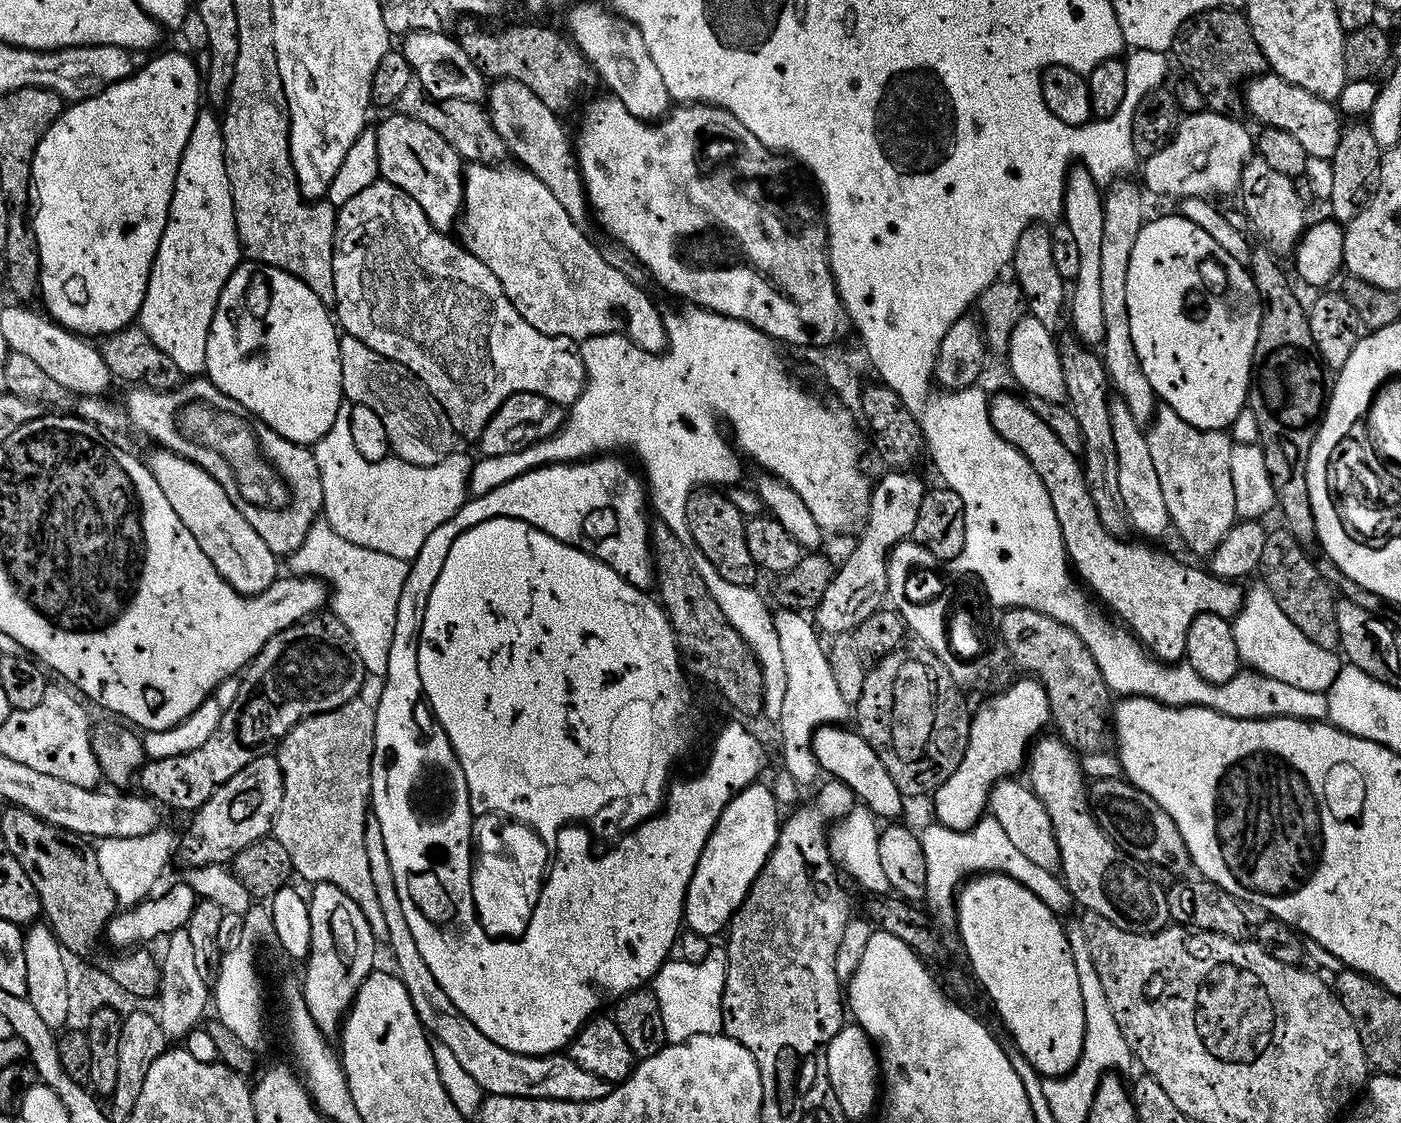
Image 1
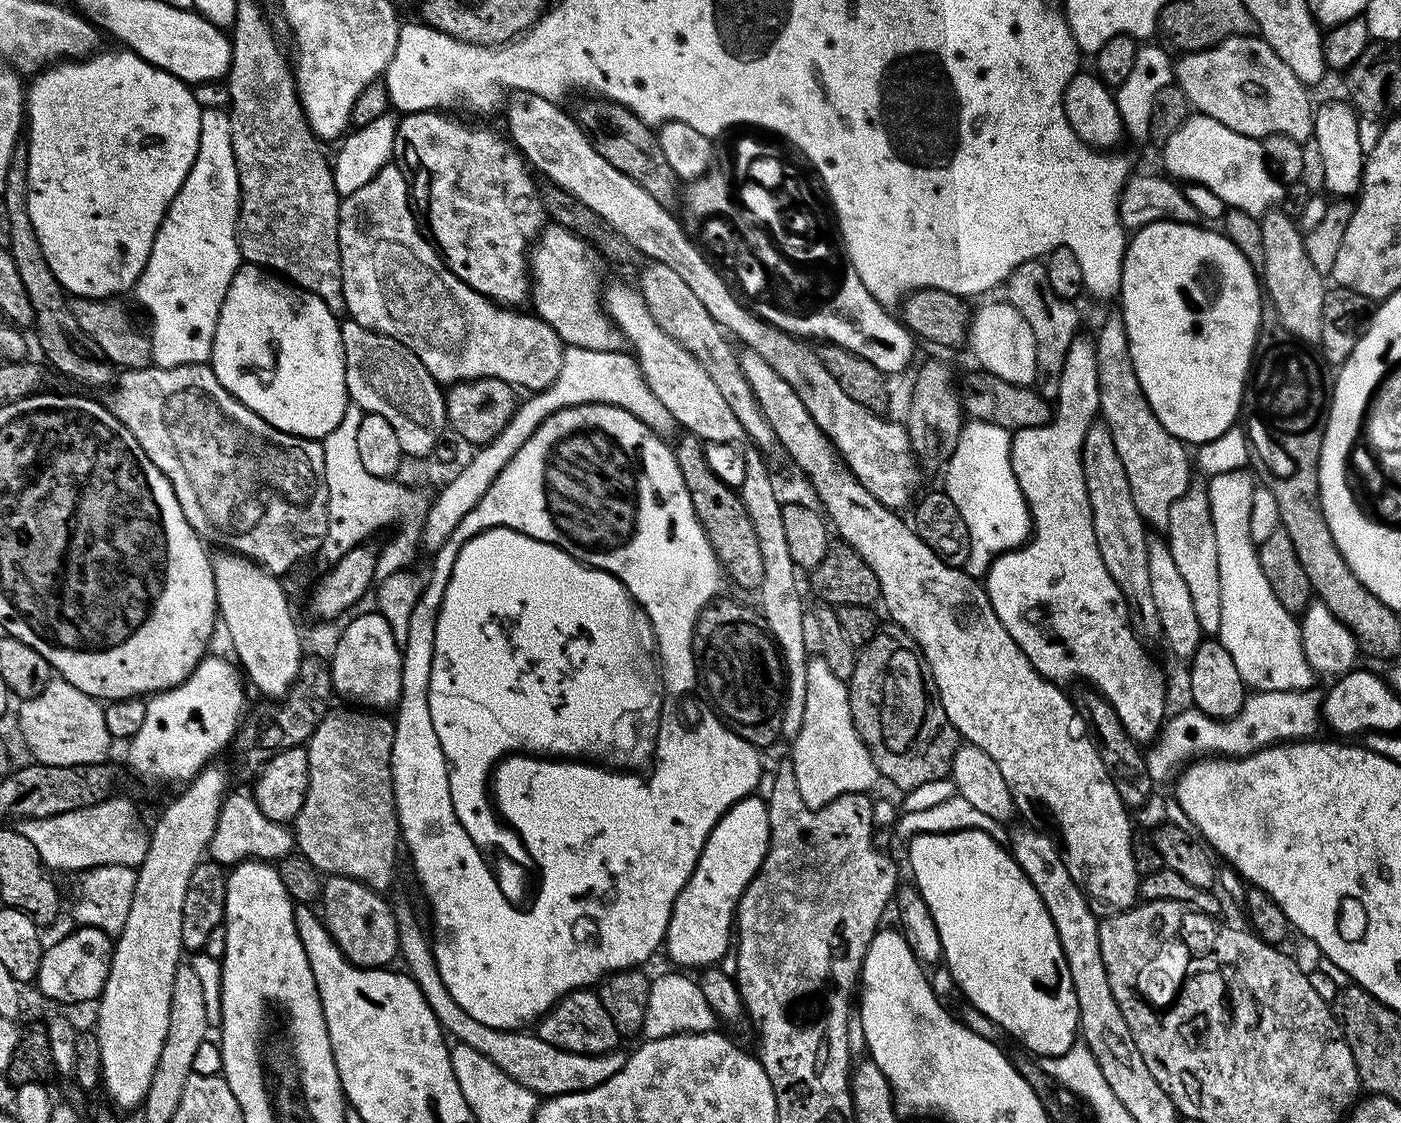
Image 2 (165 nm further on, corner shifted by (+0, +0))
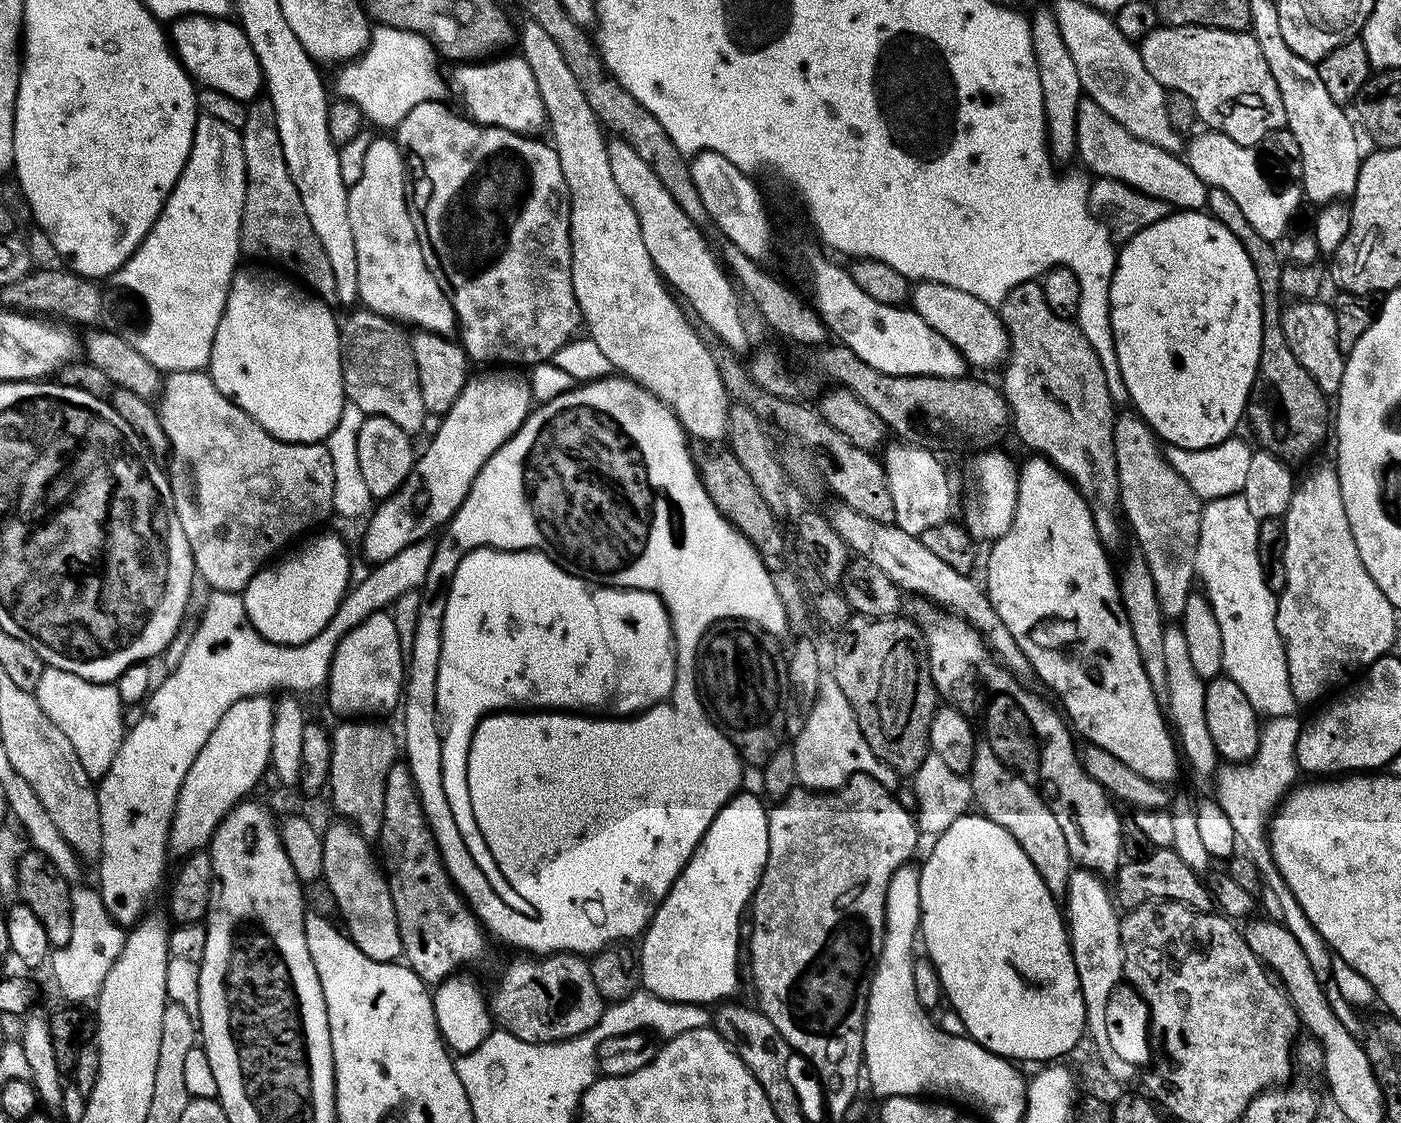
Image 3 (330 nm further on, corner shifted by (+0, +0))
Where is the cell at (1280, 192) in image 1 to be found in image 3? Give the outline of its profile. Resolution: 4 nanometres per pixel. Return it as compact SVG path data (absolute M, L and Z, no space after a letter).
M1319 299L1298 300L1288 305L1281 311L1280 325L1286 334L1286 342L1302 362L1306 374L1318 382L1318 390L1322 390L1324 395L1332 398L1337 395L1342 386L1342 374L1344 373L1344 361L1346 353L1338 350L1338 322L1334 322L1334 314L1327 303L1320 304Z

